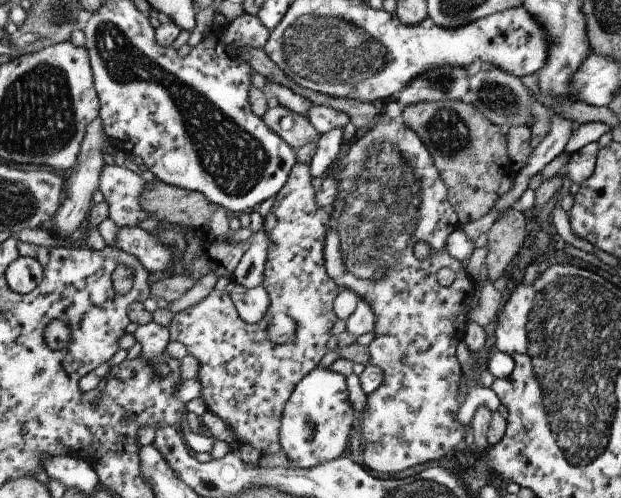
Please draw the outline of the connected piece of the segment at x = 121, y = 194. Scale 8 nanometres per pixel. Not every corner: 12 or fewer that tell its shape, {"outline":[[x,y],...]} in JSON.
{"outline":[[107,165],[99,189],[110,218],[135,227],[147,182],[124,166]]}

